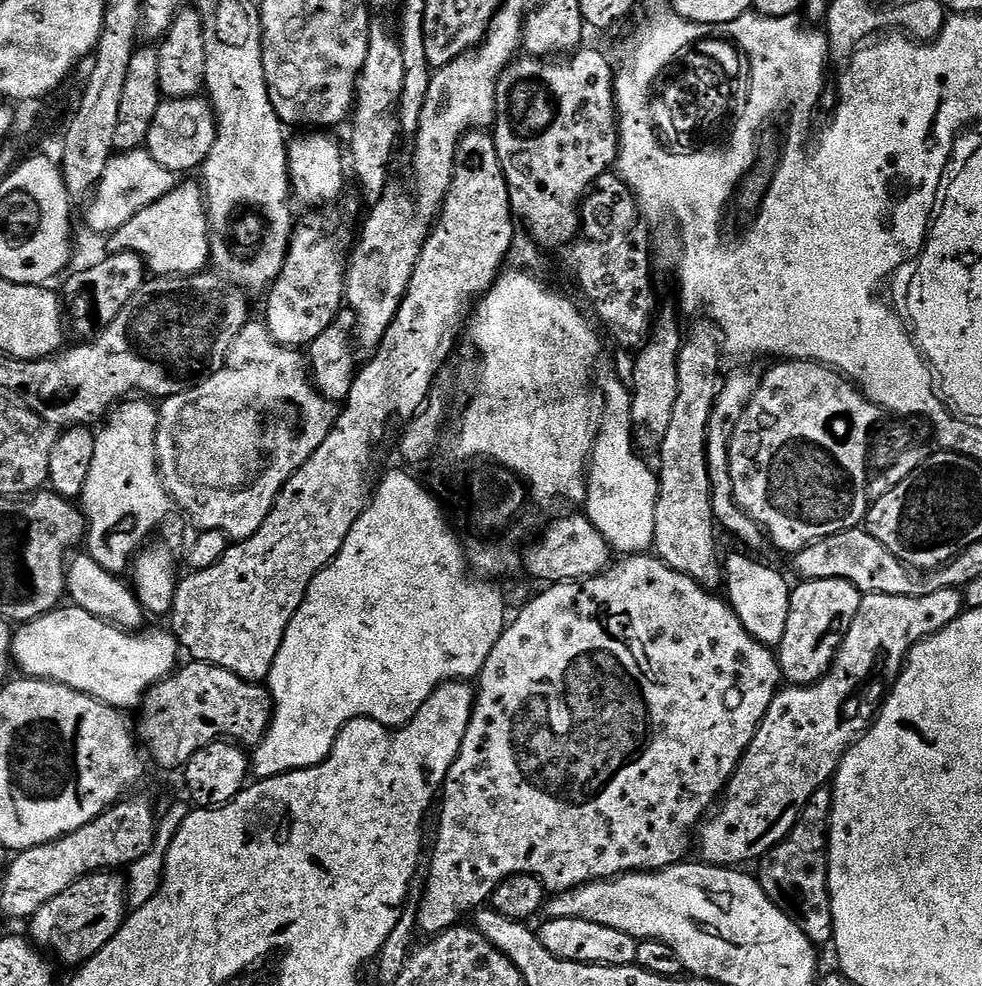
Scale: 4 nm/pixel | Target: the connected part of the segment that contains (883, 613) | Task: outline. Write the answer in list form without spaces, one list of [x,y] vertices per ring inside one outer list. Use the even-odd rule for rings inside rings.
[[[958,588],[938,590],[938,594],[926,594],[922,598],[867,593],[861,599],[858,614],[854,614],[854,622],[828,673],[815,684],[781,687],[770,702],[770,710],[766,710],[750,746],[725,786],[723,796],[698,829],[699,859],[717,866],[744,866],[747,860],[759,861],[771,848],[781,844],[786,834],[790,834],[794,822],[798,822],[800,811],[806,802],[810,802],[814,790],[831,781],[848,749],[872,727],[873,717],[886,699],[886,688],[880,684],[895,681],[912,647],[942,631],[963,611],[964,598]]]

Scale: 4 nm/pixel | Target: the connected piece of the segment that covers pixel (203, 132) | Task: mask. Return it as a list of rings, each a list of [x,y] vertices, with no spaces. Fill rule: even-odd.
[[[187,96],[181,100],[161,99],[158,114],[154,114],[154,122],[150,122],[150,134],[146,150],[158,162],[158,166],[166,166],[166,170],[177,174],[192,172],[203,165],[210,154],[210,146],[214,146],[216,137],[216,114],[211,103],[200,96]]]

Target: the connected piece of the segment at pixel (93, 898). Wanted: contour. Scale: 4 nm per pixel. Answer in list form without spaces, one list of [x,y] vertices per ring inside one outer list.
[[[112,870],[91,872],[89,876],[84,876],[78,882],[74,882],[70,890],[62,890],[58,898],[50,898],[50,902],[46,902],[42,910],[35,912],[30,918],[30,925],[32,924],[30,939],[37,948],[53,957],[56,955],[62,963],[79,966],[85,964],[90,958],[94,958],[94,954],[98,954],[98,950],[102,950],[102,946],[106,946],[106,942],[110,942],[110,938],[118,934],[118,930],[126,919],[124,908],[126,909],[125,877]]]

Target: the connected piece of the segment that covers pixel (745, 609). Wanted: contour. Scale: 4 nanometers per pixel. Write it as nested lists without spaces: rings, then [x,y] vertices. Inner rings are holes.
[[[736,552],[725,559],[722,564],[724,570],[723,587],[728,588],[726,599],[738,614],[742,626],[750,630],[750,634],[763,644],[779,645],[782,634],[786,634],[786,618],[790,614],[790,584],[784,581],[780,572],[775,572],[768,564],[759,564],[748,556]]]

